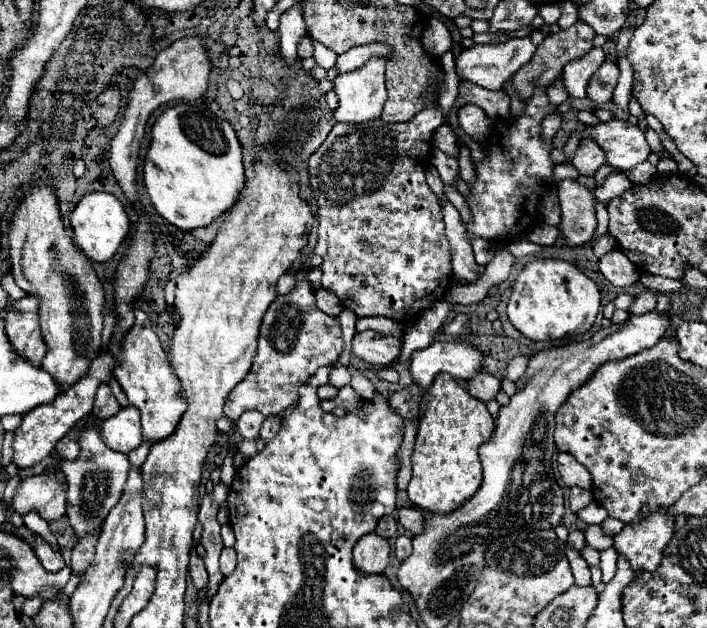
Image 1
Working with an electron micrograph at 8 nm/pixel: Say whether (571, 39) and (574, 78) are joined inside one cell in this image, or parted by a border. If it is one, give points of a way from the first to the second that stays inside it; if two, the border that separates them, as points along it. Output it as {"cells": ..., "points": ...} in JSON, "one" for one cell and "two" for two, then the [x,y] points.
{"cells":"two","points":[[562,74],[563,67],[565,67],[567,63],[570,63],[571,61],[574,61],[575,59],[581,58],[583,55],[586,55],[594,46]]}

